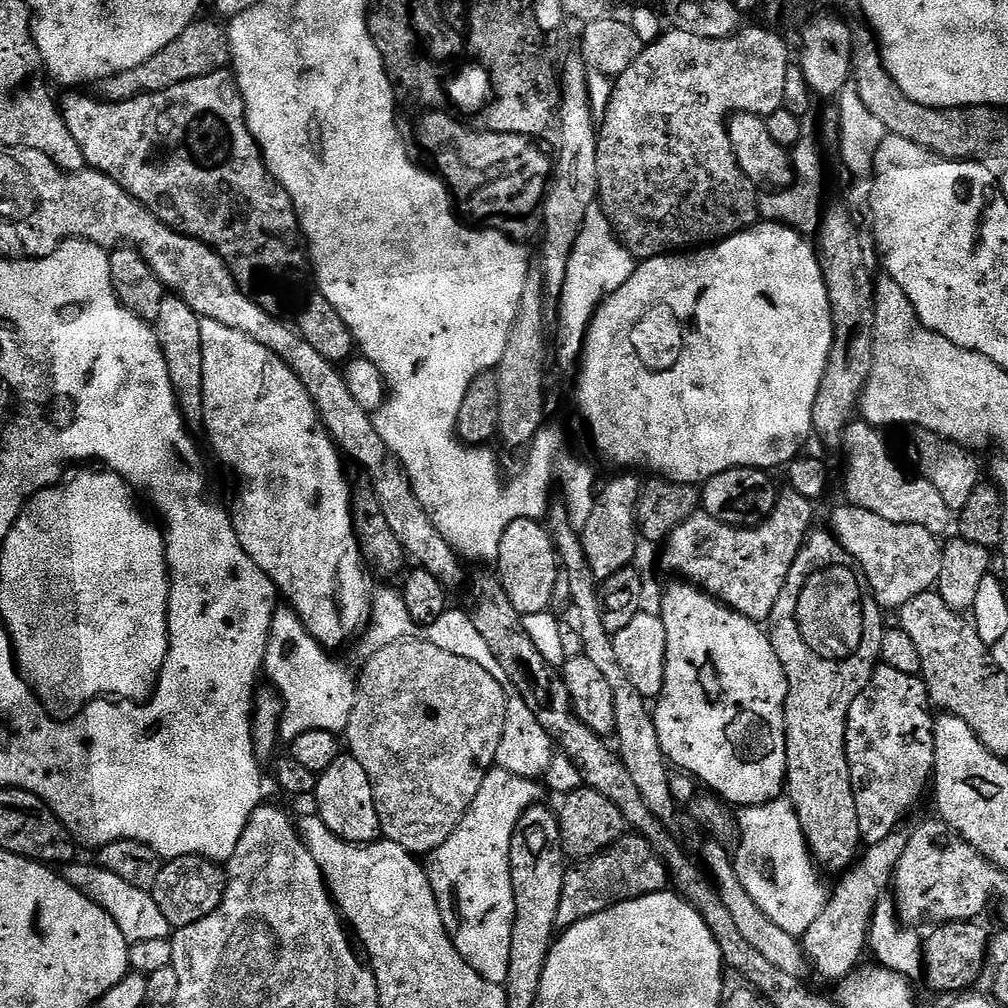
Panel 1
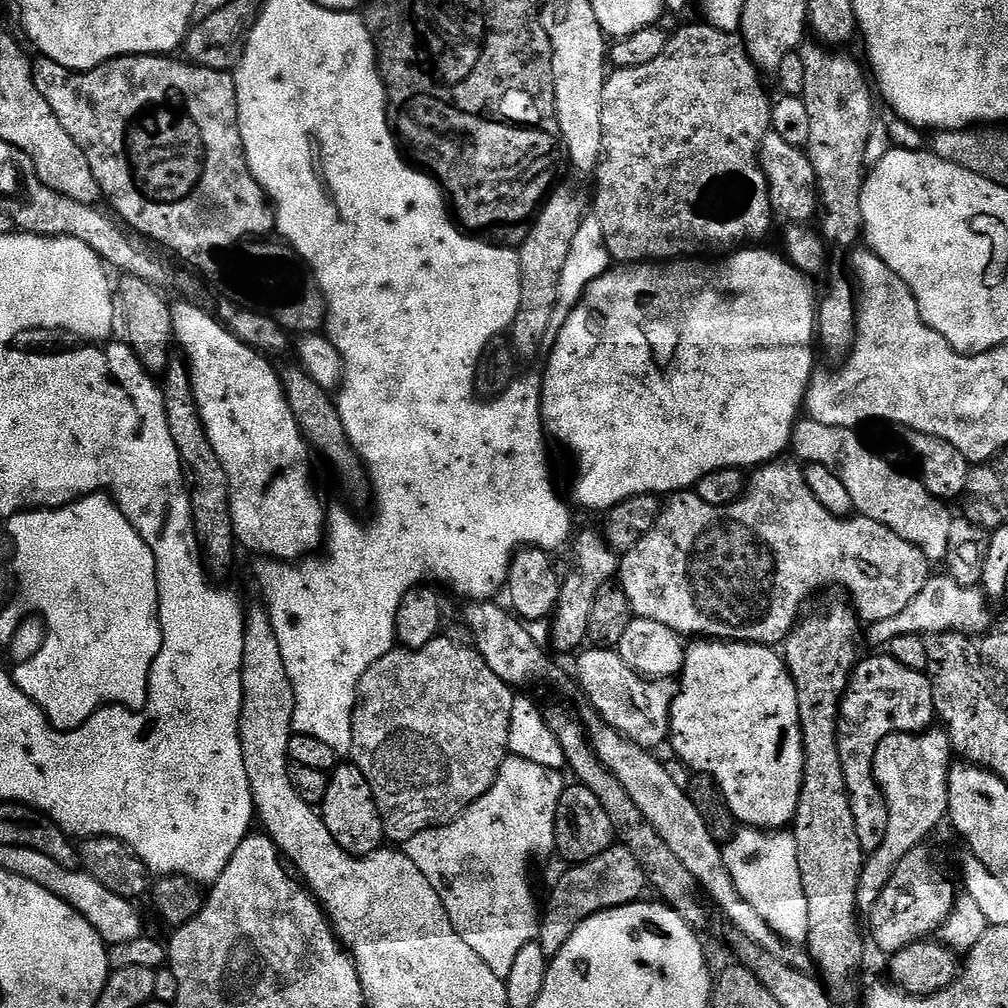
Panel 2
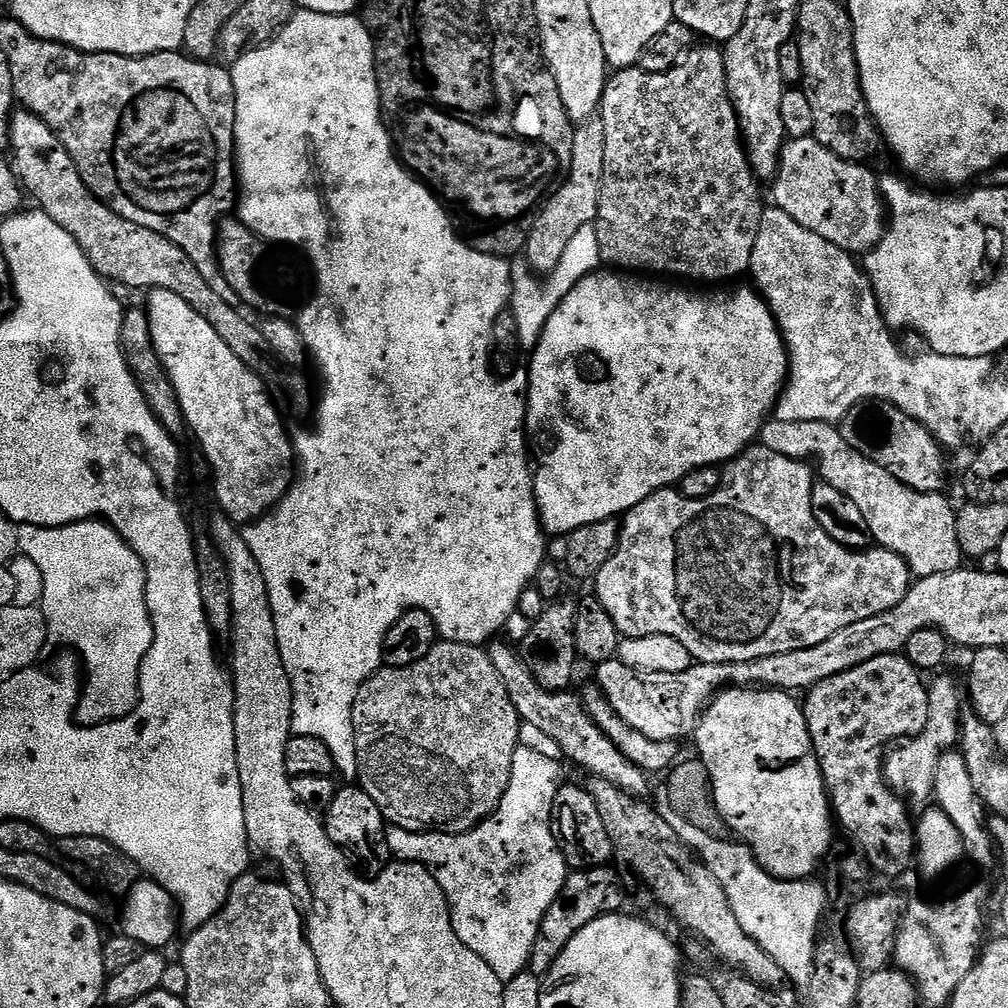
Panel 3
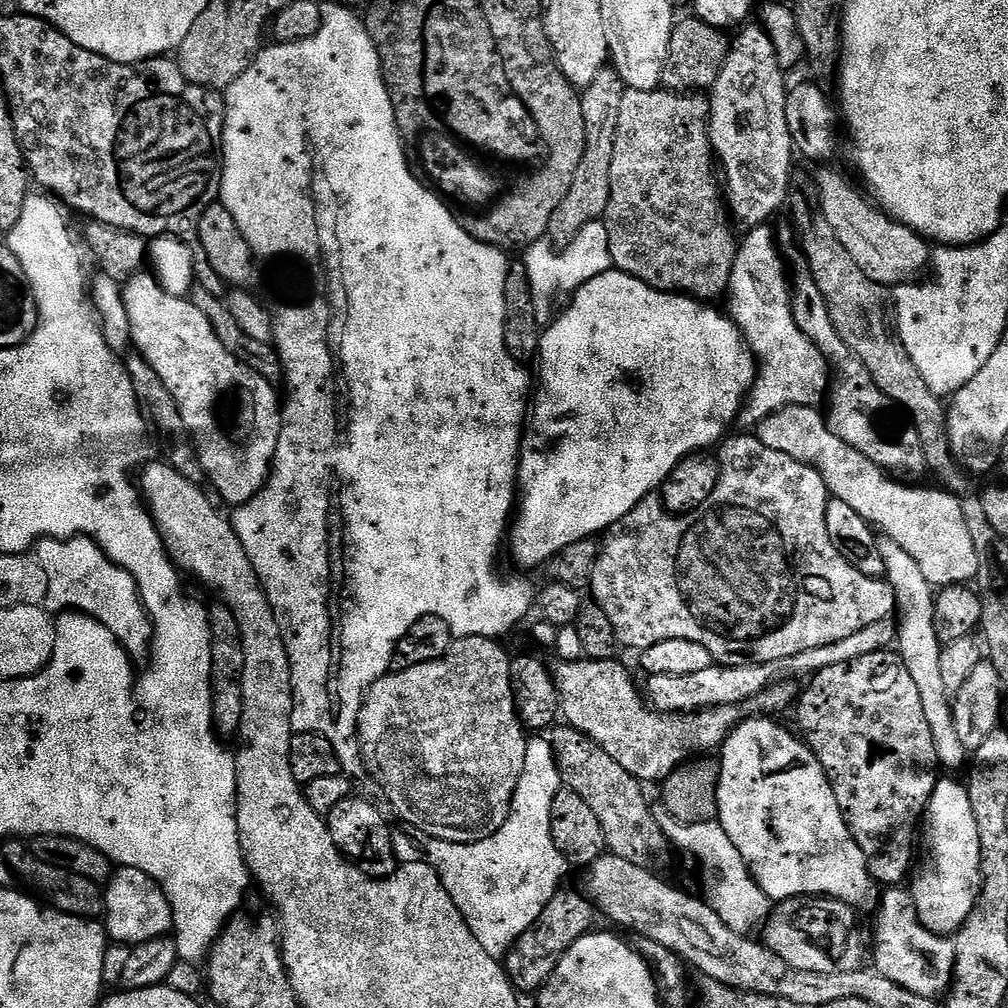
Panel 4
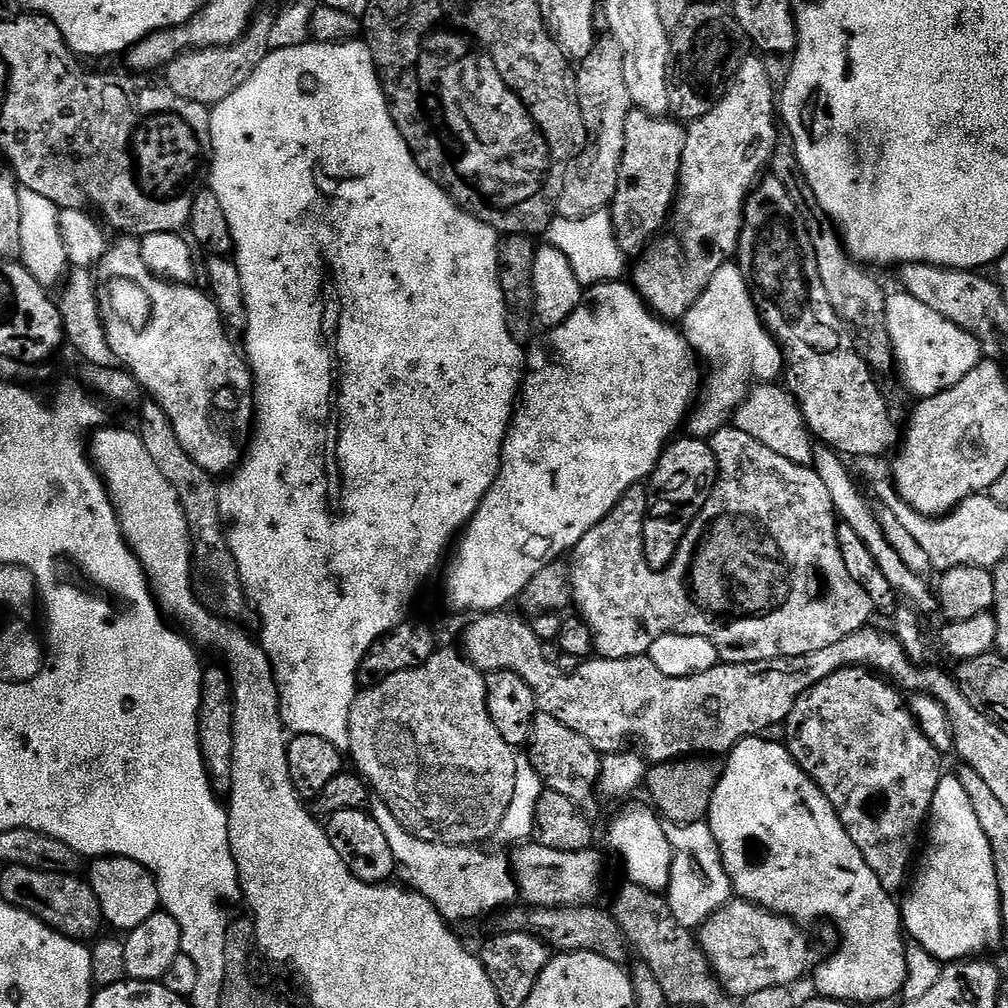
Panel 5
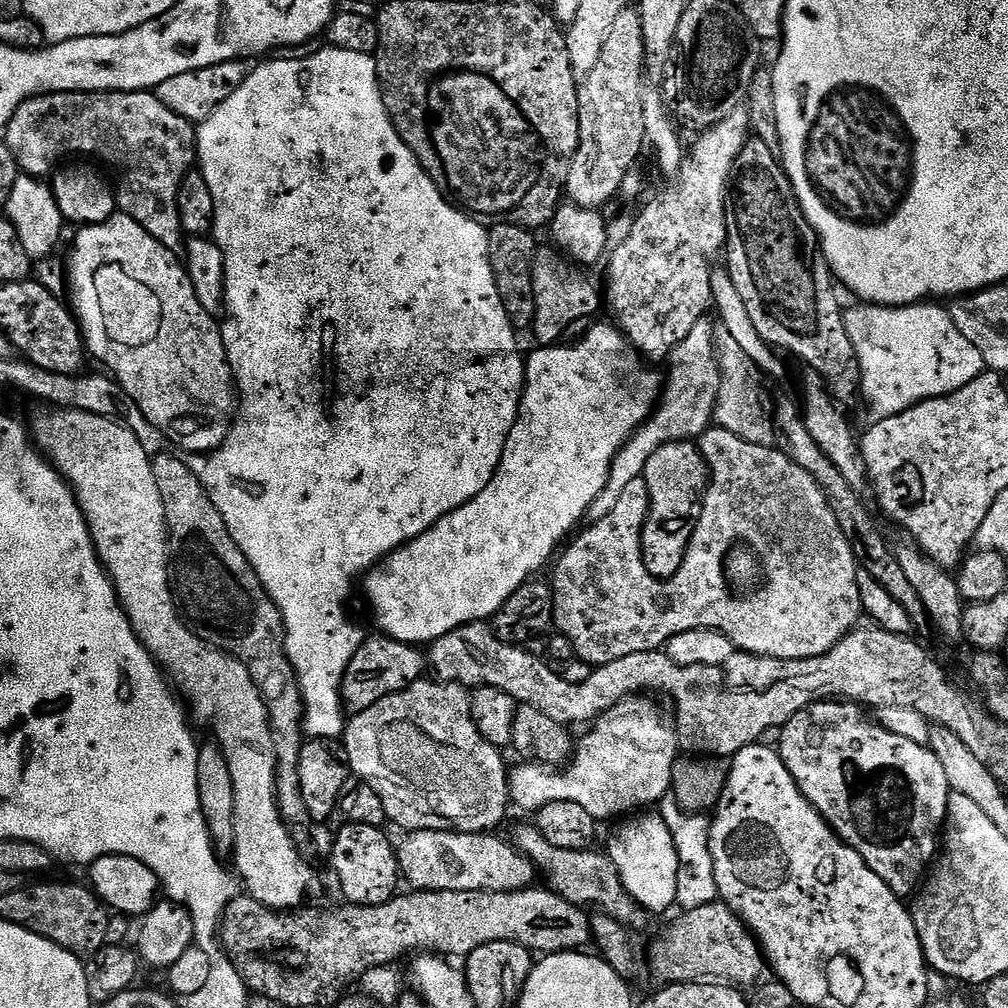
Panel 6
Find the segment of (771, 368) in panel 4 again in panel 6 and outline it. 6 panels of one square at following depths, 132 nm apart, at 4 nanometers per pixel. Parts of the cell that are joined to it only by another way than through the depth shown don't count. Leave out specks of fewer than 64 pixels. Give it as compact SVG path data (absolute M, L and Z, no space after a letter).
M708 318L698 321L694 330L690 330L690 334L686 334L686 338L682 338L682 342L674 346L672 355L666 361L668 376L666 372L662 395L648 421L641 424L614 458L602 494L598 494L598 498L588 509L589 521L600 520L610 514L610 510L614 510L623 488L629 482L634 482L634 478L644 475L646 462L650 454L658 450L658 446L679 440L695 441L713 423L720 389L720 357L716 350L716 332L710 321Z

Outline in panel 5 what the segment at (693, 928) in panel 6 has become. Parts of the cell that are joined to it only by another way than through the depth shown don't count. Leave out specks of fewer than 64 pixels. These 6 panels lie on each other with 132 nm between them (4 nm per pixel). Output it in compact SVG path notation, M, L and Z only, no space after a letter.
M736 898L700 925L698 939L724 991L733 998L743 998L758 994L758 990L788 988L807 974L812 948L799 928L787 917Z

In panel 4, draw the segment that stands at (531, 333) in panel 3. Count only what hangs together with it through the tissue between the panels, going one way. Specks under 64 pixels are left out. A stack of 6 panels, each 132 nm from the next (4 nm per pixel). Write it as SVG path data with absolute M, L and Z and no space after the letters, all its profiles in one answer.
M603 219L587 224L569 244L563 245L559 250L547 239L543 239L531 244L523 256L522 263L532 287L532 311L540 322L547 321L553 315L552 303L555 302L559 292L571 294L586 282L590 282L590 278L598 278L598 274L607 272L613 267L610 258L610 238L606 238Z

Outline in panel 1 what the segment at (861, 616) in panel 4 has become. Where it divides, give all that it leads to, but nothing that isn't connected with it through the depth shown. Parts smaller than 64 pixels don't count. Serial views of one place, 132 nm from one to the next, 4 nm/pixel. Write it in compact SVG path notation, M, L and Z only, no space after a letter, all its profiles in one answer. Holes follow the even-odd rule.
M784 490L776 497L776 505L768 520L761 524L746 528L734 528L731 524L723 524L703 510L697 510L678 530L668 535L664 548L664 564L672 572L681 572L693 585L699 586L712 599L724 604L733 612L750 620L764 622L774 610L774 602L778 602L778 594L782 594L784 580L790 574L790 566L794 566L794 558L798 558L800 547L813 531L813 501L802 498L791 490ZM851 506L843 507L833 514L830 531L858 565L869 592L879 602L881 609L898 610L903 604L910 602L910 598L929 591L939 581L942 570L942 544L937 536L930 534L930 530L922 530L922 526L886 522L886 518L878 518L878 514L870 510Z

